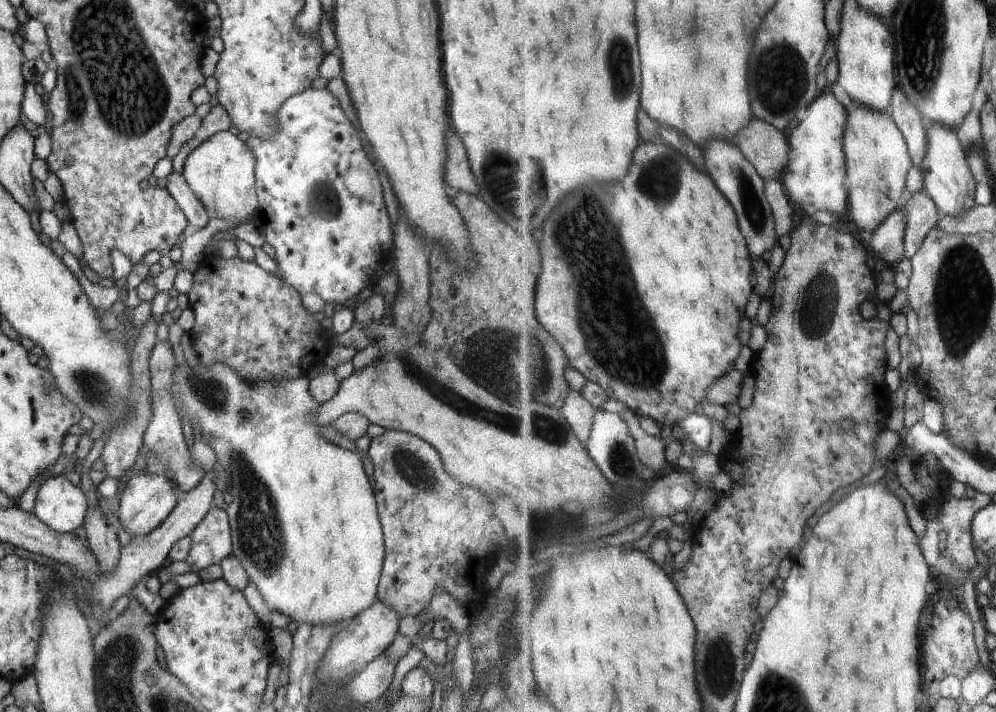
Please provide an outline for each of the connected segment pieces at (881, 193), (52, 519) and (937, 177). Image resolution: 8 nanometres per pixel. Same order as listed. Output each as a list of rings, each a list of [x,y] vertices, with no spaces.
[[[860,104],[849,109],[849,112],[846,154],[848,154],[851,214],[854,214],[858,228],[864,228],[874,234],[890,215],[903,207],[904,199],[908,196],[906,182],[908,172],[914,165],[913,156],[906,137],[890,112],[880,112]]]
[[[65,475],[49,477],[37,490],[33,513],[56,532],[73,533],[84,524],[88,500],[80,485],[70,482]]]
[[[934,124],[928,127],[928,138],[930,138],[930,152],[924,164],[923,174],[925,175],[924,189],[932,200],[939,206],[942,215],[964,216],[966,212],[976,208],[978,182],[974,178],[974,172],[968,162],[968,152],[958,136],[956,130]]]

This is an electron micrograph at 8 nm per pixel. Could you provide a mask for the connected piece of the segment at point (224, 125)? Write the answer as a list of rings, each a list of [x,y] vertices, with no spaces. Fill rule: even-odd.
[[[222,105],[213,106],[208,113],[208,116],[201,120],[200,127],[193,138],[186,142],[177,156],[172,160],[174,174],[182,174],[184,170],[184,162],[188,158],[188,154],[192,152],[197,146],[200,146],[202,142],[208,140],[212,134],[220,131],[228,131],[228,128],[232,126],[230,115],[226,112]]]

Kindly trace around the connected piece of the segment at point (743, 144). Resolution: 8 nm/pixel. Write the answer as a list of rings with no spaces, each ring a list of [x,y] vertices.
[[[754,120],[736,136],[736,143],[765,180],[783,180],[792,148],[777,126],[766,120]]]

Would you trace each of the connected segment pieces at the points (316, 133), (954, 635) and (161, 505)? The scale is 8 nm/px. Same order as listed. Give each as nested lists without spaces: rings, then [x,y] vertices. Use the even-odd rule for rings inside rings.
[[[310,87],[308,90],[300,92],[300,94],[291,96],[280,106],[280,110],[276,112],[276,122],[278,122],[278,130],[276,130],[274,136],[270,136],[266,140],[248,137],[244,141],[246,146],[250,148],[250,152],[254,154],[254,176],[256,177],[255,187],[258,210],[253,214],[253,219],[257,221],[256,225],[262,230],[265,242],[270,244],[275,252],[273,259],[280,271],[280,275],[276,275],[276,278],[280,278],[282,282],[292,286],[300,296],[308,292],[318,294],[327,303],[329,310],[342,308],[344,302],[360,294],[364,289],[369,288],[376,265],[387,262],[390,252],[394,248],[392,222],[388,218],[388,210],[384,203],[378,172],[375,170],[371,159],[364,152],[364,146],[358,135],[358,130],[346,117],[342,108],[340,108],[340,103],[336,96],[328,92],[327,88],[314,89]]]
[[[965,607],[952,609],[950,616],[944,617],[942,626],[938,626],[936,630],[934,626],[930,626],[926,632],[928,634],[926,634],[924,656],[922,656],[922,676],[926,684],[930,682],[937,684],[948,676],[958,676],[964,680],[980,666],[980,648],[976,642],[976,628]]]
[[[141,472],[123,481],[123,488],[118,496],[120,500],[117,510],[119,523],[130,536],[144,536],[158,528],[174,510],[181,493],[164,474],[142,474]]]

